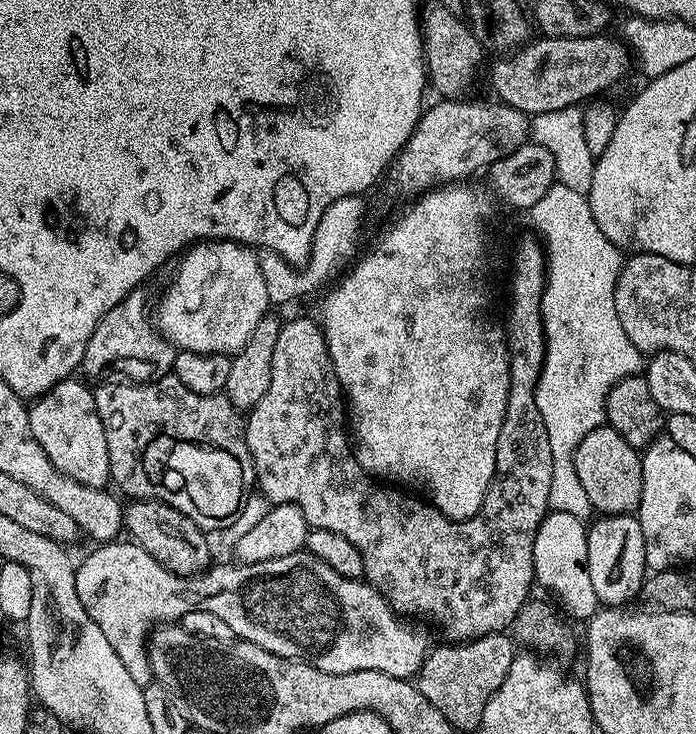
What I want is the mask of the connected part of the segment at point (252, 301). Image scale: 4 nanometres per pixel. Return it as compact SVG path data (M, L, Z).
M231 240L203 241L189 247L180 259L182 260L170 286L156 306L154 320L157 331L179 351L235 355L246 344L254 327L267 315L270 308L259 255L249 245Z

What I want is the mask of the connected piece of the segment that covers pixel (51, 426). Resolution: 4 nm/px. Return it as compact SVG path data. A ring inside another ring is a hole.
M69 378L62 382L58 382L47 394L39 397L39 399L28 408L28 425L34 434L34 438L38 442L38 446L42 446L42 450L46 450L46 458L50 458L52 465L54 465L54 467L62 474L66 474L70 478L74 478L78 482L82 482L91 488L104 488L110 480L110 454L106 450L106 430L102 430L102 418L98 418L98 406L94 406L92 394L93 389L91 387L87 388L84 384L79 384L79 382L76 381L76 378Z

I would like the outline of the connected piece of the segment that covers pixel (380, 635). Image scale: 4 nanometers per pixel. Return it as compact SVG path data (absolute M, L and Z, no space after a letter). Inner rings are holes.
M134 542L120 543L101 543L99 546L93 547L96 549L84 561L81 562L80 560L75 565L77 592L87 614L98 624L102 633L106 634L107 641L110 642L110 645L114 648L114 653L118 654L123 665L126 666L127 673L134 678L134 681L142 689L146 685L153 683L152 667L148 661L148 637L152 635L157 626L168 626L173 622L179 622L183 616L190 614L190 610L210 610L210 614L218 614L218 618L222 618L222 622L226 622L226 626L230 626L235 639L245 640L254 646L262 646L262 650L270 650L270 654L278 654L287 660L302 660L305 664L313 664L318 670L326 670L330 674L346 674L354 670L382 670L382 674L390 674L394 678L402 678L403 680L412 680L419 673L422 662L430 651L427 634L422 629L415 628L412 625L415 623L405 622L397 613L393 612L392 607L388 605L388 599L373 584L368 583L363 578L358 580L342 578L342 574L338 574L338 570L326 566L326 562L322 562L320 558L314 558L314 554L310 554L307 550L286 554L286 558L270 558L270 562L254 562L253 564L239 562L219 564L219 562L216 562L209 567L207 572L199 572L196 576L179 576L170 570L166 570L166 566L154 562L154 558L150 558L150 554L146 554L146 550L142 550L142 546L138 546Z

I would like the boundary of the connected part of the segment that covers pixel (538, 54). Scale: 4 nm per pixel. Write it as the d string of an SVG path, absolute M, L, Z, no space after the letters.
M601 34L598 36L583 36L582 38L570 38L569 36L553 36L551 38L539 38L540 40L533 39L531 42L515 49L515 51L513 51L511 54L505 55L503 58L496 58L496 61L494 61L492 64L492 88L494 91L496 91L495 99L497 101L499 101L499 103L501 103L501 104L509 104L509 106L511 106L511 108L513 108L514 110L518 110L519 112L524 113L524 115L529 117L529 118L531 118L533 116L537 116L538 114L546 114L550 110L562 110L563 108L574 108L574 107L583 105L583 103L582 103L583 100L589 99L588 101L591 101L593 98L596 98L596 97L591 98L591 96L596 96L599 94L599 92L604 92L607 90L607 88L614 87L615 84L619 82L619 80L626 79L628 76L628 71L630 71L631 68L634 68L633 53L631 51L629 51L629 49L627 47L625 47L625 45L623 43L621 43L621 41L619 39L615 38L615 40L614 40L612 37L610 37L608 35L609 34Z

